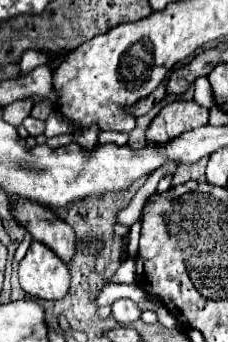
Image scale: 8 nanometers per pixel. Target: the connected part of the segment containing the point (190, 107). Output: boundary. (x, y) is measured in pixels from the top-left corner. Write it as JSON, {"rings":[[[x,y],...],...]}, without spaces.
{"rings":[[[175,100],[165,104],[161,112],[151,120],[145,136],[149,142],[165,144],[167,140],[179,136],[181,132],[189,132],[209,122],[209,110],[201,108],[197,102]]]}

